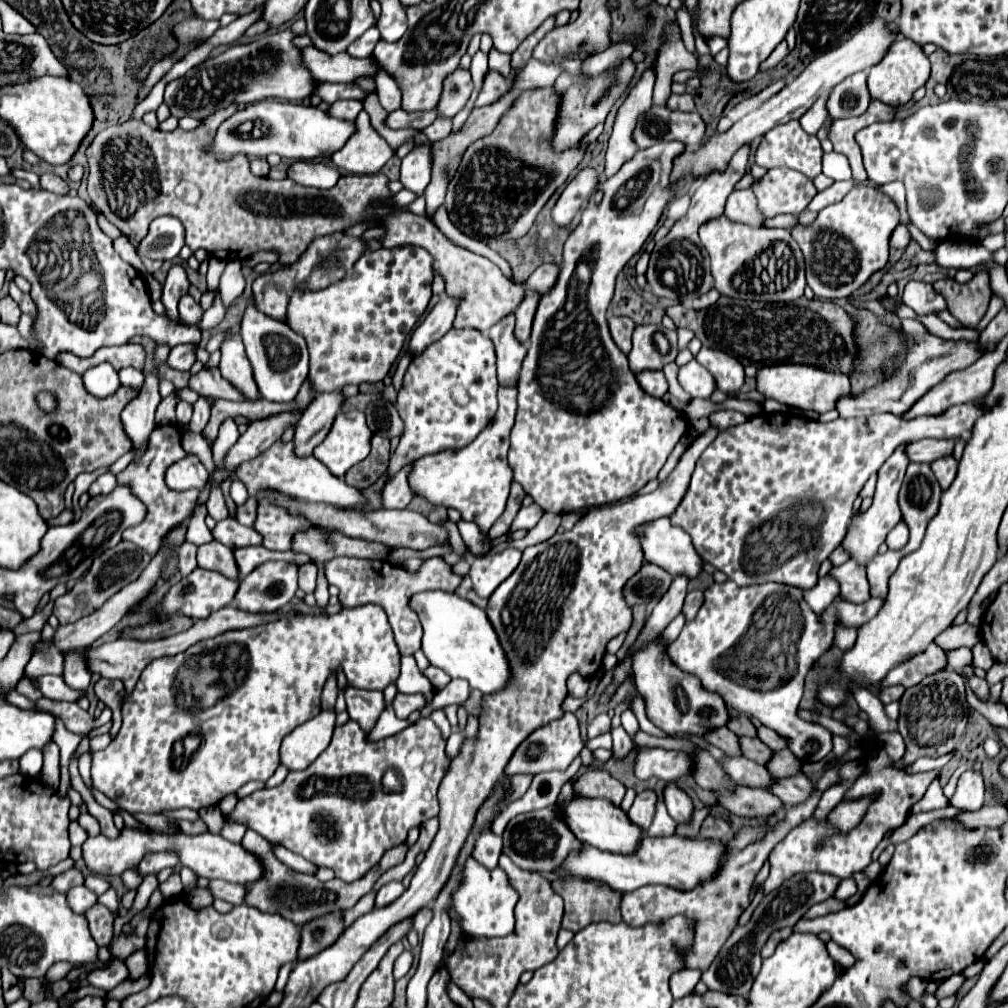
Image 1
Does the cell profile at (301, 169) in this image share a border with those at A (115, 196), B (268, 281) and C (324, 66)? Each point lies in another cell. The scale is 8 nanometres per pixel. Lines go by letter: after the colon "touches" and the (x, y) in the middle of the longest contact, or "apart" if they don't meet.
A: touches (312, 186)
B: apart
C: apart

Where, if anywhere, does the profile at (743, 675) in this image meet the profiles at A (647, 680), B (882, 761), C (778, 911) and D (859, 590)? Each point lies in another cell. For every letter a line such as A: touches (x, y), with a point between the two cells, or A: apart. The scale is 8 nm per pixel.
A: touches (695, 677)
B: apart
C: apart
D: touches (851, 601)

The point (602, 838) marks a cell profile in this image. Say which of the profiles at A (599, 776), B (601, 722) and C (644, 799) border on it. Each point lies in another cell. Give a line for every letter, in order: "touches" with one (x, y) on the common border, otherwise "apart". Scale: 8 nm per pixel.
A: touches (597, 797)
B: apart
C: touches (634, 823)

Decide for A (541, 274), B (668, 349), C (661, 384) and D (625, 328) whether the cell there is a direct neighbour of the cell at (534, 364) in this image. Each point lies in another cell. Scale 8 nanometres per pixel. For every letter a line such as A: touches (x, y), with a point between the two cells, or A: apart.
A: touches (555, 281)
B: touches (630, 367)
C: touches (644, 390)
D: touches (612, 337)

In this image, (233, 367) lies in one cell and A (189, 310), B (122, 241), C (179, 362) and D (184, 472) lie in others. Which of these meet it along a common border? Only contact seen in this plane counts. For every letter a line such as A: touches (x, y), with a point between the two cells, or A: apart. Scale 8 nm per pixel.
A: apart
B: apart
C: apart
D: apart

